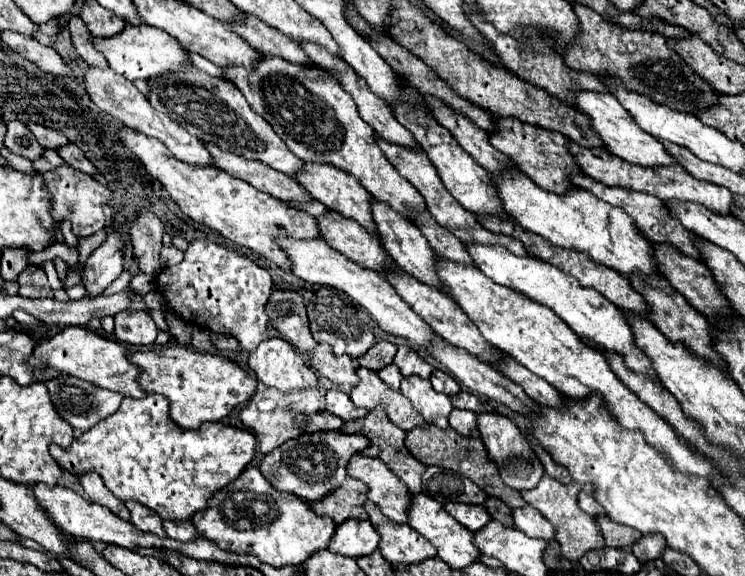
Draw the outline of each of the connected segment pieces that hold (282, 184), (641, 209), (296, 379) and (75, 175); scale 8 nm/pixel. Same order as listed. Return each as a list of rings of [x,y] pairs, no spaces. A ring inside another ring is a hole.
[[[204,143],[204,147],[212,155],[212,165],[226,171],[228,175],[242,179],[256,187],[258,191],[264,191],[276,199],[282,201],[310,201],[312,197],[304,187],[296,183],[294,177],[280,175],[280,171],[272,171],[272,167],[264,167],[264,163],[256,163],[250,159],[240,159],[240,155],[232,155],[228,151],[220,151],[214,143]]]
[[[582,173],[572,175],[570,181],[572,181],[572,185],[578,185],[580,189],[592,191],[598,199],[602,199],[602,201],[614,205],[614,207],[624,209],[624,211],[632,217],[632,221],[636,223],[636,227],[640,227],[640,231],[642,231],[644,235],[648,235],[648,239],[652,239],[652,241],[656,241],[656,243],[670,243],[670,245],[678,247],[684,255],[688,255],[688,257],[692,257],[692,259],[698,259],[700,253],[698,253],[696,247],[692,245],[696,235],[692,235],[692,231],[688,231],[686,227],[682,227],[680,221],[672,219],[660,199],[656,199],[656,197],[652,197],[652,195],[638,193],[638,191],[628,191],[626,187],[616,187],[616,185],[614,185],[614,187],[608,187],[608,185],[604,185],[604,183],[600,183],[600,181],[594,181],[594,179],[590,179],[588,175],[582,175]]]
[[[284,339],[262,341],[260,347],[250,353],[248,365],[256,373],[258,381],[266,387],[276,387],[278,391],[320,387],[316,373],[306,367],[302,357]]]
[[[62,165],[52,171],[46,171],[44,181],[54,201],[52,215],[56,215],[56,219],[68,219],[72,223],[72,231],[76,237],[90,237],[96,231],[104,229],[104,207],[110,205],[112,201],[112,193],[108,187],[96,183],[90,175],[70,165]]]

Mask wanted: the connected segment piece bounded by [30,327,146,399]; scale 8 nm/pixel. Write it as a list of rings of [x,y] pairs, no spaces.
[[[66,327],[52,339],[40,341],[38,347],[34,349],[30,363],[36,369],[58,369],[60,373],[74,375],[78,379],[96,383],[98,387],[118,391],[126,397],[142,399],[146,395],[146,391],[138,383],[140,367],[130,363],[130,351],[126,349],[126,345],[106,339],[96,331],[90,331],[88,327]]]

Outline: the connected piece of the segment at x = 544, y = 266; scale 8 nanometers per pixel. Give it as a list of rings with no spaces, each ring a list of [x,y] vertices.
[[[470,243],[466,245],[466,251],[472,257],[474,267],[478,267],[488,279],[492,279],[498,285],[516,289],[528,295],[532,301],[550,307],[556,315],[560,315],[560,319],[564,319],[564,323],[568,323],[568,327],[572,327],[572,331],[576,331],[576,335],[580,335],[580,339],[594,341],[596,345],[604,349],[620,353],[632,371],[646,373],[652,379],[660,381],[652,369],[650,359],[642,355],[642,351],[636,347],[632,339],[632,331],[624,319],[624,313],[616,305],[612,305],[604,295],[596,293],[596,289],[582,287],[572,275],[560,271],[554,265],[548,265],[546,261],[540,261],[534,257],[518,257],[502,245]]]

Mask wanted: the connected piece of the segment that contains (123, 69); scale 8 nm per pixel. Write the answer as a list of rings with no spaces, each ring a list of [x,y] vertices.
[[[126,23],[126,27],[108,39],[96,39],[92,37],[92,45],[98,53],[102,53],[108,61],[108,67],[126,77],[128,81],[134,79],[152,79],[152,77],[160,77],[180,65],[190,65],[188,61],[188,51],[184,51],[180,47],[180,43],[176,43],[176,39],[172,39],[168,33],[150,27],[150,25],[134,25],[134,23]]]

